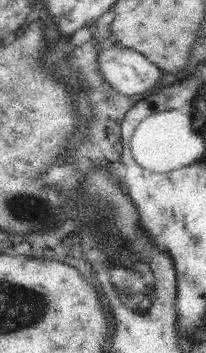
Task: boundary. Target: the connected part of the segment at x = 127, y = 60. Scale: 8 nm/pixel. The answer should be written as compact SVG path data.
M119 43L100 53L99 63L104 76L118 92L131 97L152 94L152 90L160 82L160 74L164 74L146 56L134 49L122 48Z

